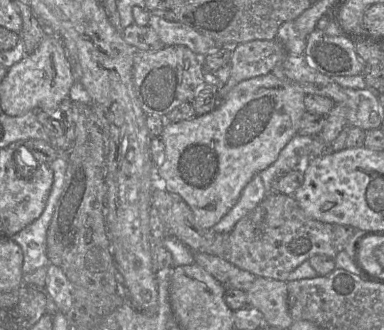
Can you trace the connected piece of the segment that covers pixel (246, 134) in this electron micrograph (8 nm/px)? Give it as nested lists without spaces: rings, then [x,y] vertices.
[[[270,73],[238,83],[228,92],[222,102],[214,110],[207,114],[195,116],[189,120],[180,121],[177,123],[166,122],[161,135],[161,139],[165,145],[165,150],[161,166],[157,170],[158,181],[162,183],[162,187],[166,191],[171,194],[179,195],[188,204],[193,212],[195,221],[200,227],[204,229],[211,229],[235,205],[241,192],[253,179],[253,177],[273,164],[278,159],[281,150],[295,135],[297,135],[300,119],[306,112],[304,105],[305,96],[305,92],[297,84],[287,83]]]

